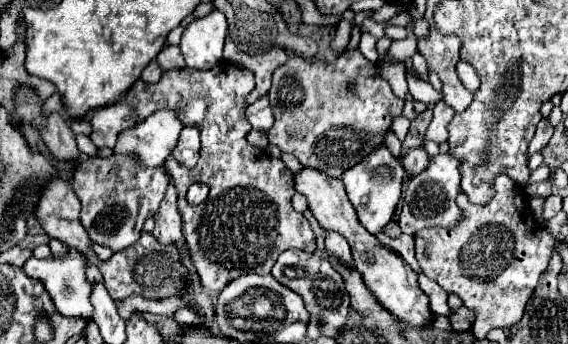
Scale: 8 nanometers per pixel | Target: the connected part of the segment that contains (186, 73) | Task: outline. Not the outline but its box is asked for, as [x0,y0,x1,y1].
[125,63,315,293]

